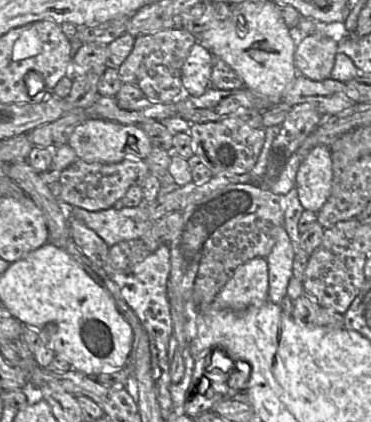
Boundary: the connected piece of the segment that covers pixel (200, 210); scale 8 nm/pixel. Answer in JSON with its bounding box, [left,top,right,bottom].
[167,183,284,383]

